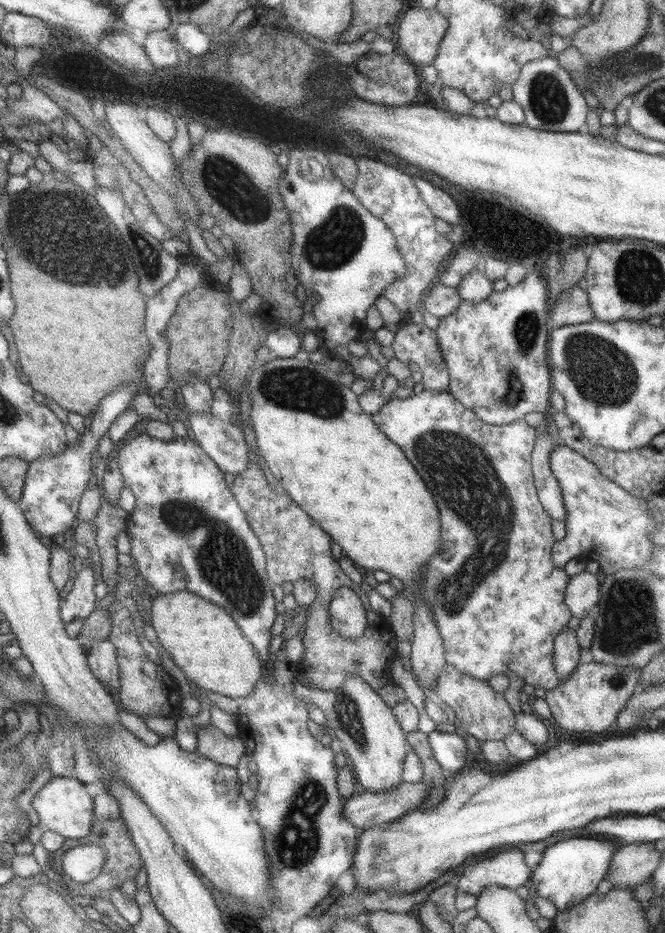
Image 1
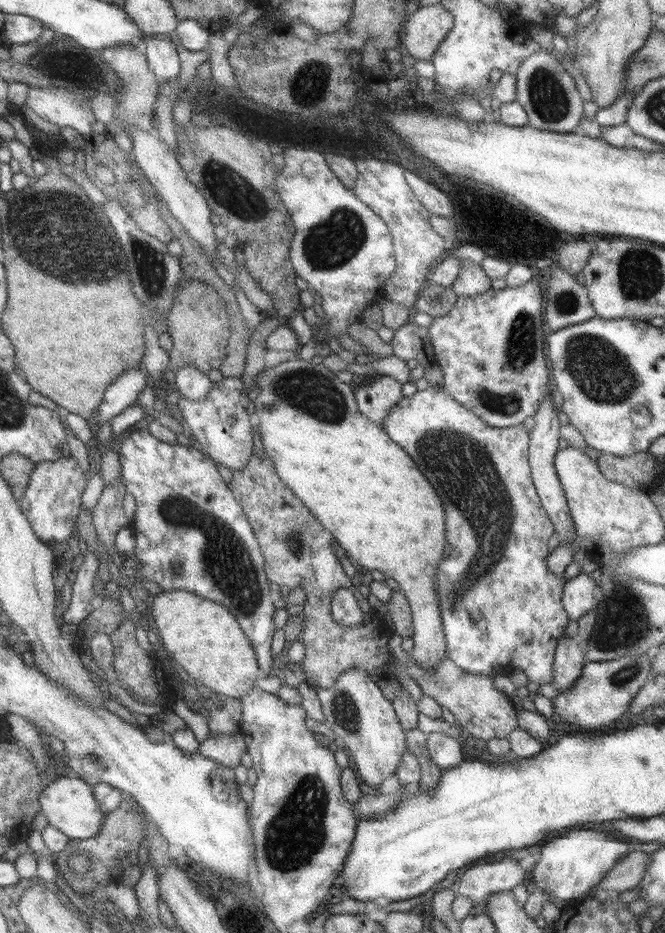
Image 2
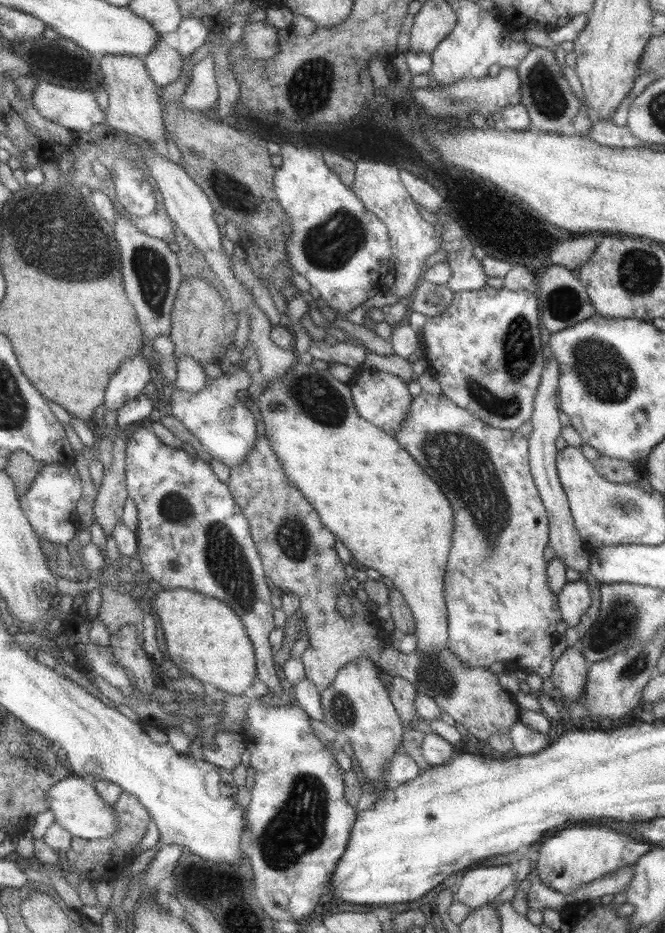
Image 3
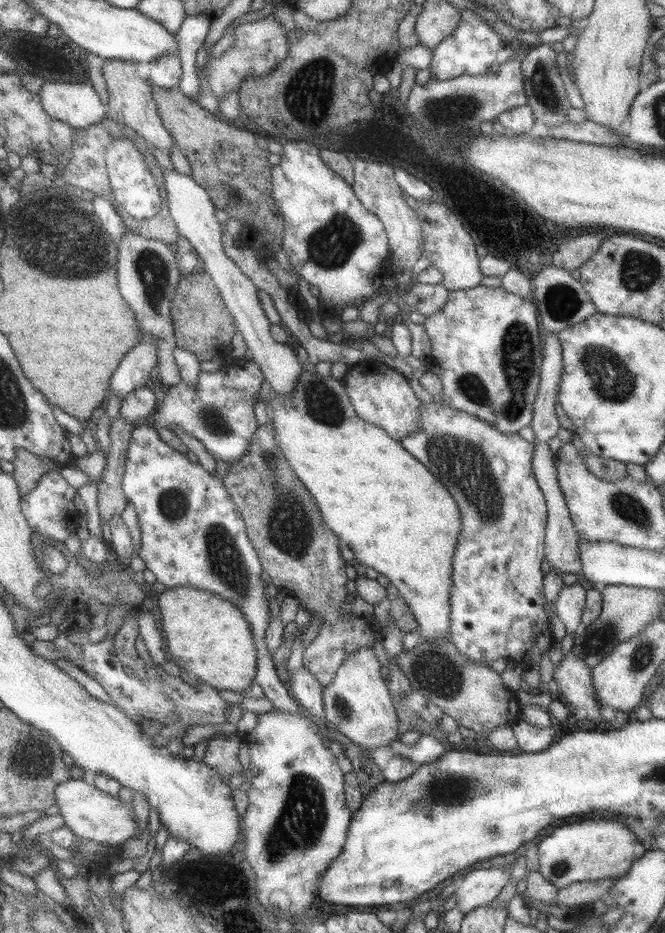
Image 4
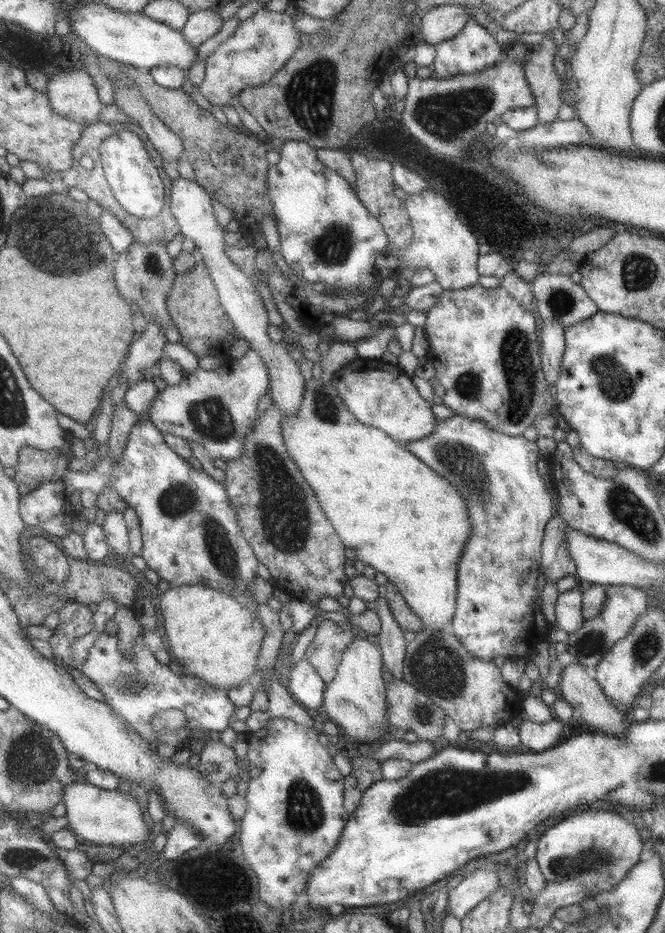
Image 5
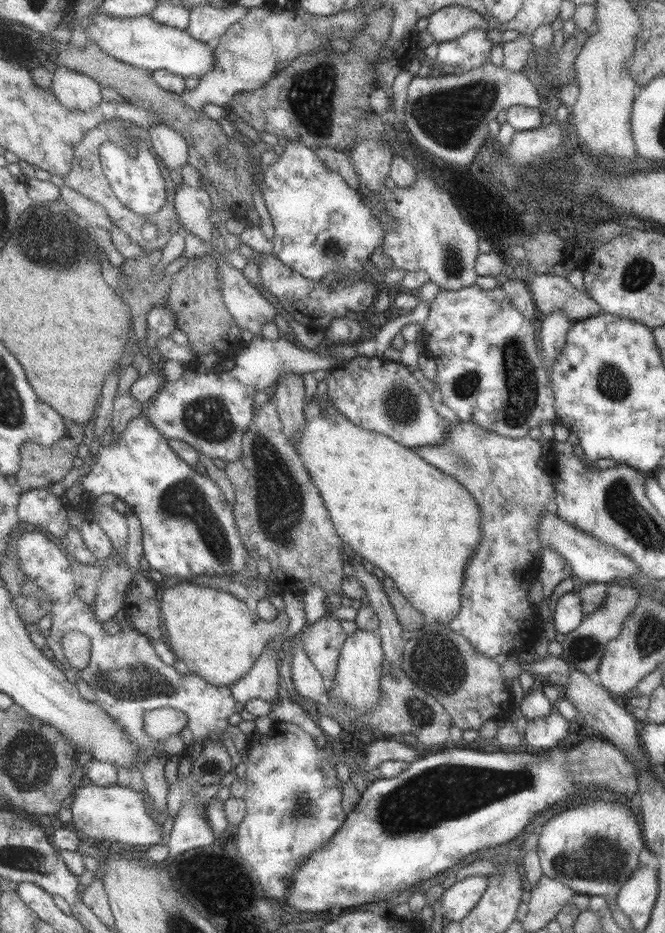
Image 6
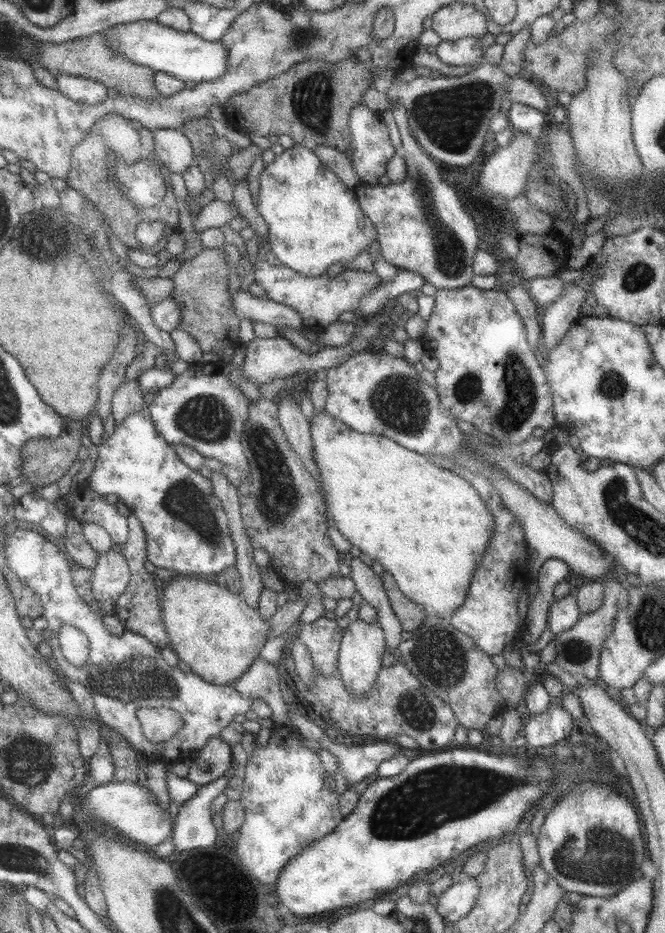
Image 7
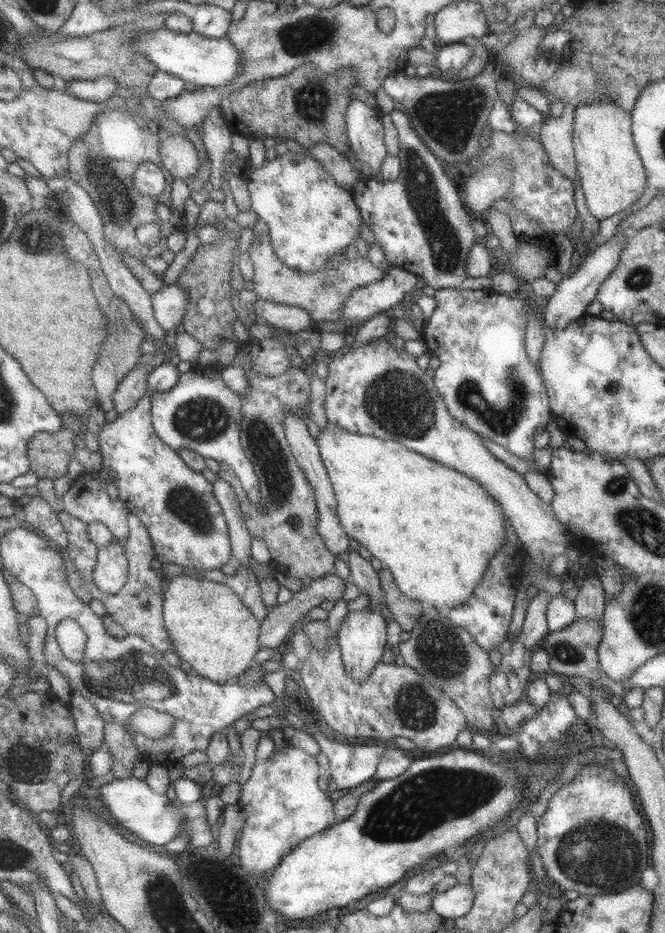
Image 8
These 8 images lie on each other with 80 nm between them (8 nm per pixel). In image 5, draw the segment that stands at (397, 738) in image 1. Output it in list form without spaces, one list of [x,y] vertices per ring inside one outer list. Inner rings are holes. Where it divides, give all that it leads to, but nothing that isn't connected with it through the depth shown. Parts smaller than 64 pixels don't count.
[[[356,637],[343,651],[336,675],[331,682],[324,685],[322,694],[322,707],[325,709],[324,718],[330,720],[335,726],[340,726],[347,736],[351,736],[357,743],[381,743],[381,738],[389,732],[389,724],[385,720],[386,714],[386,685],[381,678],[383,668],[380,646],[375,645],[365,637]]]

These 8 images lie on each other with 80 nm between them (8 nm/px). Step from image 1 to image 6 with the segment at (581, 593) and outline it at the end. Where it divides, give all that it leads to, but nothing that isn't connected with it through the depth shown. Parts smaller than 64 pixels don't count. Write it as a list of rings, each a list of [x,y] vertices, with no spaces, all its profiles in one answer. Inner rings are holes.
[[[573,591],[562,594],[553,608],[554,629],[564,635],[573,632],[583,620],[583,616],[579,595]]]

